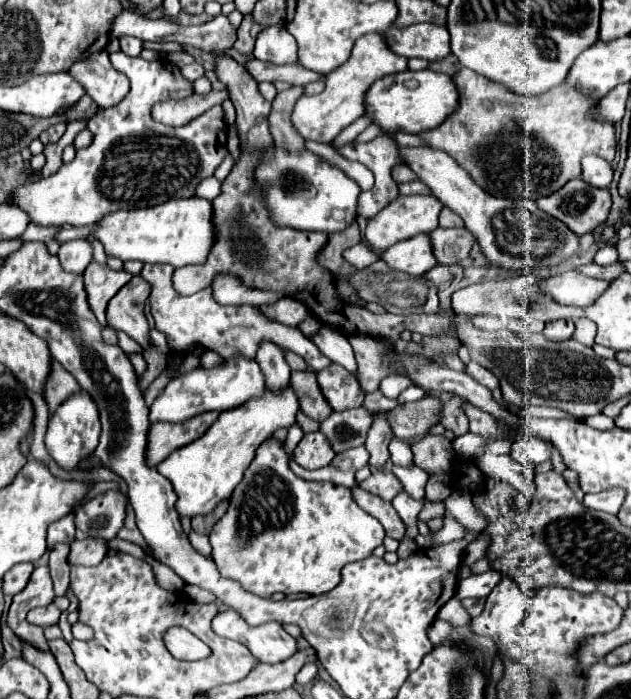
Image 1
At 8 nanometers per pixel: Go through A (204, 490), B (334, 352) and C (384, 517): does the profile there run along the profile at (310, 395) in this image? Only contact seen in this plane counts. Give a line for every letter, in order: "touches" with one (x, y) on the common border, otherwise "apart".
A: touches (296, 397)
B: apart
C: apart

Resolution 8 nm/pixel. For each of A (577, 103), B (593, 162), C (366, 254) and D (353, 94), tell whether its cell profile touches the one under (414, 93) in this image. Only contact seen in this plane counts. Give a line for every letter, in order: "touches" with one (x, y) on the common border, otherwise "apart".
A: touches (450, 113)
B: apart
C: apart
D: touches (374, 81)

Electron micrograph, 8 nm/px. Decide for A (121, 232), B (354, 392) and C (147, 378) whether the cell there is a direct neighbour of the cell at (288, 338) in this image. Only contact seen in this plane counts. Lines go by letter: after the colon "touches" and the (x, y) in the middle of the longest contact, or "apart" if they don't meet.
A: touches (160, 263)
B: touches (323, 368)
C: touches (166, 339)

